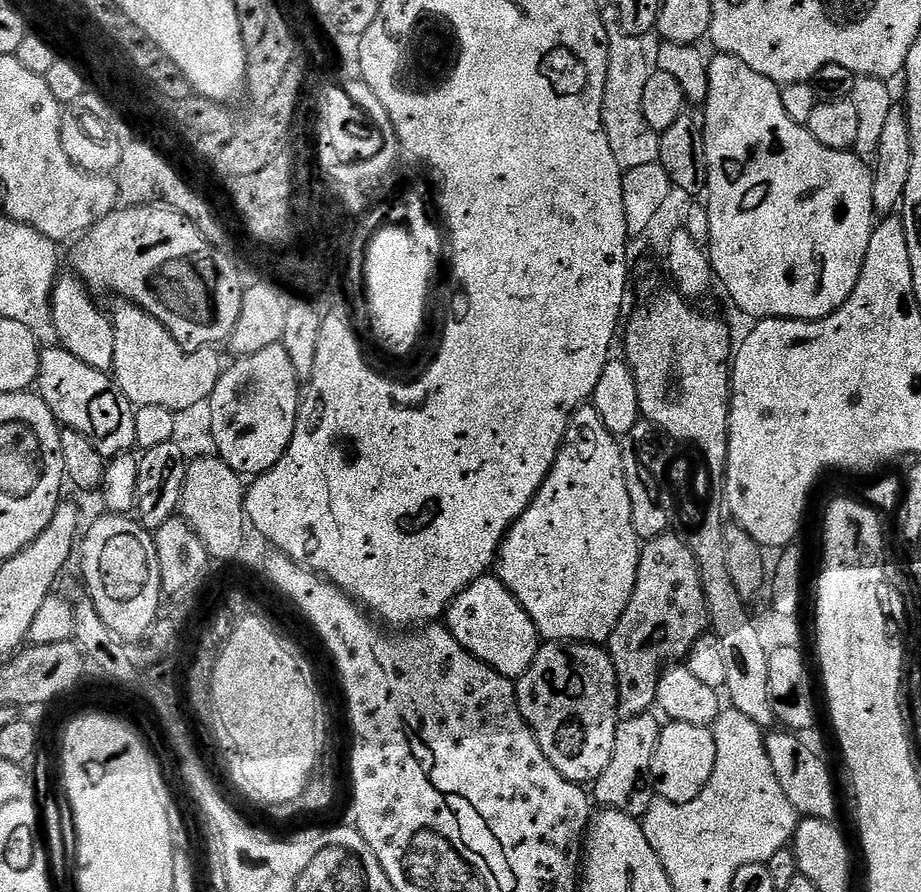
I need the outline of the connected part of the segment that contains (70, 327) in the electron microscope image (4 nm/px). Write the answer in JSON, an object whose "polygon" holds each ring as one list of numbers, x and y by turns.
{"polygon":[[74,274,57,275,52,285,52,317,57,341,74,358,82,358,86,366,94,366,94,370,111,373,114,362,114,326,112,317,103,312,95,304,93,293,80,278]]}

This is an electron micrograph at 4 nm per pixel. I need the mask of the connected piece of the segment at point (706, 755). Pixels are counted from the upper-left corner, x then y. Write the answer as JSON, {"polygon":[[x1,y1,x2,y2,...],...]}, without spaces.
{"polygon":[[673,720,665,723,660,730,658,746,654,746,652,759,651,787,655,795,662,800,675,804,690,802,702,794,710,774,714,774,716,761,716,743,711,727]]}

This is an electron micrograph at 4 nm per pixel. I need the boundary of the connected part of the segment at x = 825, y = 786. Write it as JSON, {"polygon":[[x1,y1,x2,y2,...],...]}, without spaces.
{"polygon":[[772,730,765,735,766,754,770,754,770,766,778,778,778,786,790,798,801,817,814,816,819,820,832,820,836,812,836,788,824,760,797,733,791,730]]}

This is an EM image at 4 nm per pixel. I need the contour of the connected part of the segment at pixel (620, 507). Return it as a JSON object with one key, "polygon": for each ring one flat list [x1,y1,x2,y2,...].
{"polygon":[[581,406,572,414,572,420,568,423,568,429,564,435,564,442,560,445,556,460,548,476,542,482,542,486,536,492,536,496,528,504,528,509,515,520,512,528,504,536,500,548,496,551,494,563,494,575,518,598,522,610,530,614,534,626,539,630,541,637,548,642,583,642,597,646,607,645,612,637,612,632,618,626,622,614,632,597,634,582,638,574,638,562,640,561,640,549,642,541,640,535,634,530,632,521,632,503,630,502,630,490,626,490,626,478,622,466,622,454,620,453,620,440,613,436,610,430,602,422,598,410,591,406]]}

